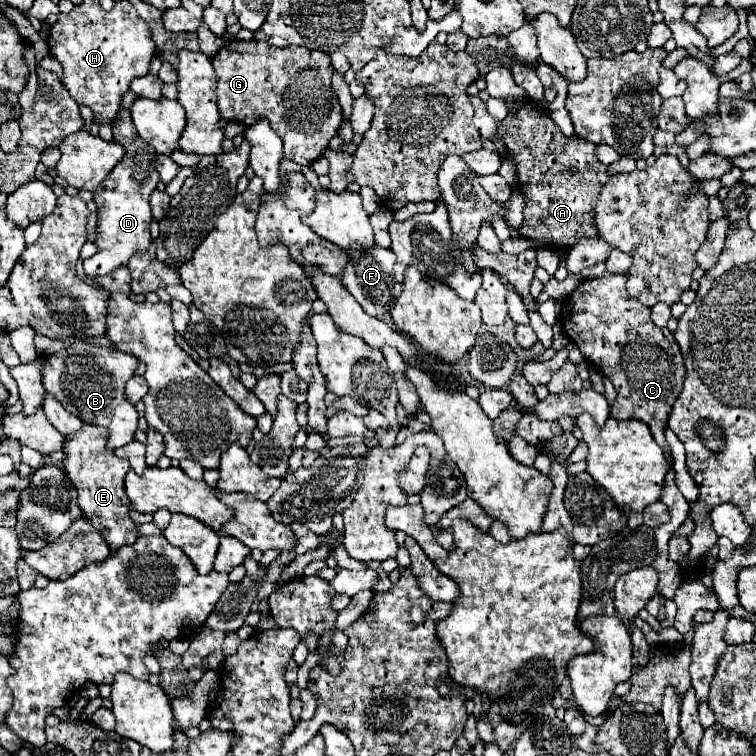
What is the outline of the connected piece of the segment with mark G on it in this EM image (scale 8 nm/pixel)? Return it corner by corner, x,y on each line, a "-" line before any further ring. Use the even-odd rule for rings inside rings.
233,39
211,61
217,75
217,105
225,121
237,121
249,127
257,117
265,117
281,137
285,157
299,165
311,165
325,153
329,139
339,131
343,121
339,99
331,89
331,75
335,71
329,55
303,46
279,49
257,39

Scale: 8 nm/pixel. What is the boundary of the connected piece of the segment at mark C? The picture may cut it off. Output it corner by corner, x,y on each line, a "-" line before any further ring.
605,271
601,277
583,281
563,299
561,321
567,337
579,347
585,361
595,365
615,387
617,399
611,407
613,419
637,419
649,425
651,435
663,451
669,449
663,429
669,411
683,387
685,367
673,333
667,327
657,327
649,319
649,309
629,297
625,273

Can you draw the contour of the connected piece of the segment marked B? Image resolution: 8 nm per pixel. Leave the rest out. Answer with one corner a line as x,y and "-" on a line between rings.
75,341
67,349
53,353
53,355
45,355
41,359
41,383
49,395
55,395
57,401
69,413
77,415
83,423
93,423
93,425
105,427
107,429
107,447
115,451
115,449
131,443
135,429
137,429
137,409
125,397
125,383
135,375
137,365
139,365
137,357
133,357
131,353
123,353
117,347
103,347
103,345
87,343
87,341

